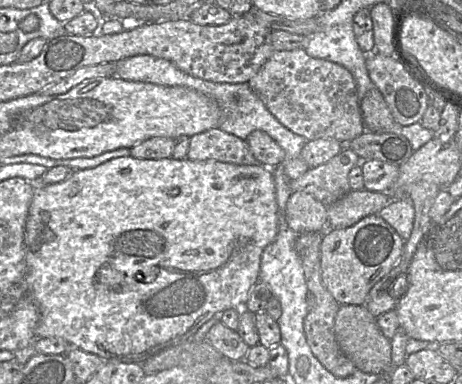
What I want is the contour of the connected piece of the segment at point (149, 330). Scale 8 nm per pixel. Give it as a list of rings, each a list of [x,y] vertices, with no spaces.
[[[131,156],[119,157],[111,159],[97,167],[75,171],[70,177],[59,183],[49,185],[35,184],[34,195],[30,204],[26,227],[25,227],[25,257],[26,257],[26,273],[27,283],[34,300],[36,301],[40,319],[35,328],[37,338],[41,337],[59,337],[64,339],[69,347],[75,347],[83,351],[93,353],[101,357],[103,360],[119,360],[121,362],[141,362],[148,357],[179,343],[192,341],[197,330],[207,321],[214,320],[214,323],[221,322],[221,314],[227,309],[241,309],[245,307],[248,295],[253,286],[260,280],[260,263],[261,255],[267,245],[274,241],[278,233],[278,217],[277,217],[277,200],[275,180],[272,170],[264,165],[237,165],[233,163],[220,162],[217,160],[191,160],[188,158],[174,159],[164,158],[159,160],[137,159]]]

